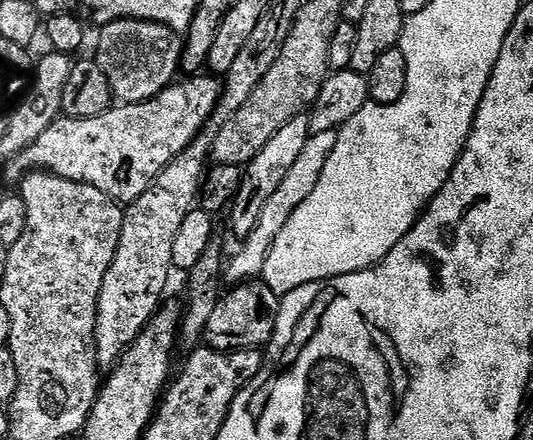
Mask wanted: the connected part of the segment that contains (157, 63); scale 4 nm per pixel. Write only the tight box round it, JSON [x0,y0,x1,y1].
[94,19,184,104]

